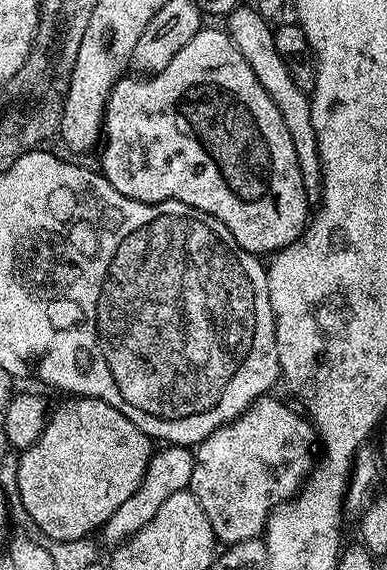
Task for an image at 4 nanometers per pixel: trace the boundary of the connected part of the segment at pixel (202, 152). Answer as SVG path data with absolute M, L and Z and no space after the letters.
M222 28L219 29L200 29L197 35L193 35L193 39L189 39L189 43L185 43L185 47L181 47L181 51L177 51L177 55L173 55L169 67L165 67L159 73L134 75L135 77L124 75L119 78L108 95L106 113L103 116L102 132L105 134L107 146L103 149L101 172L110 185L117 187L117 191L121 191L121 195L129 199L141 203L180 201L225 223L233 239L237 239L237 243L245 251L256 255L271 255L302 237L304 229L309 224L309 198L307 190L303 188L297 151L293 151L293 139L289 135L289 127L285 127L281 111L275 106L275 101L265 91L265 87L261 87L257 75L253 75L253 67L249 67L245 55L241 55L241 51L237 51L237 47L231 42L230 36Z

